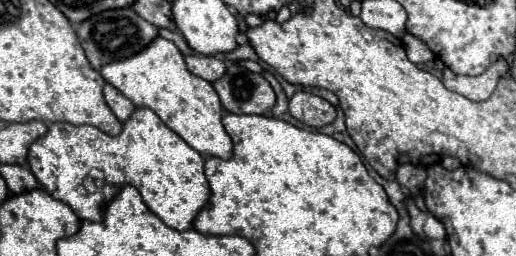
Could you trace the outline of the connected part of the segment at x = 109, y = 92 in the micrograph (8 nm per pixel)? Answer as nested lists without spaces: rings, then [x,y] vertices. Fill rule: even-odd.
[[[106,84],[104,86],[104,98],[106,98],[106,104],[110,106],[110,110],[114,112],[114,116],[120,120],[120,122],[126,122],[126,118],[134,112],[134,104],[122,94],[118,92],[114,86]]]

